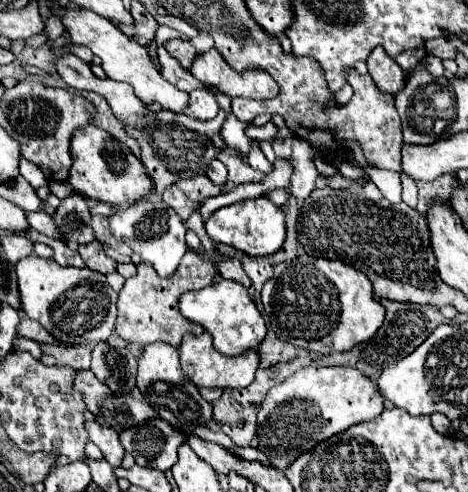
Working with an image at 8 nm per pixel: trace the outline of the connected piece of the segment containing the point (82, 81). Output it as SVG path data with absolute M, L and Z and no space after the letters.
M66 54L66 56L56 58L56 72L70 88L92 90L96 94L102 94L108 100L112 112L126 124L132 138L136 138L138 144L142 146L140 160L146 168L146 174L152 178L156 194L162 194L162 190L168 184L172 184L180 178L190 178L190 176L196 176L196 174L204 174L208 170L208 164L214 158L218 158L220 150L212 144L212 136L218 132L220 124L224 122L222 112L210 122L192 120L184 114L172 114L168 110L166 112L150 112L136 98L132 86L128 86L124 82L114 82L114 80L98 80L92 74L90 66L74 54Z

